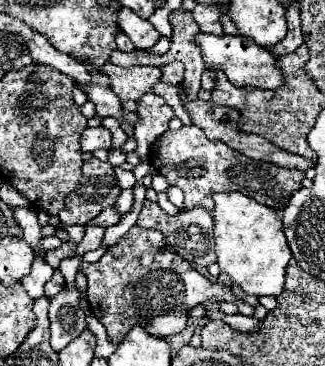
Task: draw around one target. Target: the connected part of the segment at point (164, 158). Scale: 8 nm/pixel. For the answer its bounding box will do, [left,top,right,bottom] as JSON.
[150,125,304,211]

